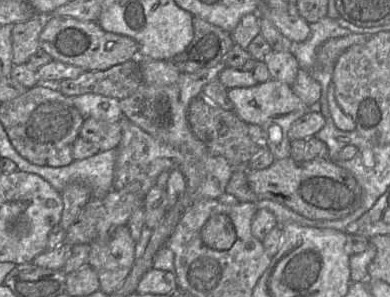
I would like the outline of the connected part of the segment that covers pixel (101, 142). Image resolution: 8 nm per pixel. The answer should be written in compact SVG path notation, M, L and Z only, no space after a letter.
M84 118L79 137L95 144L100 151L117 149L121 140L120 120L105 122L95 118Z

